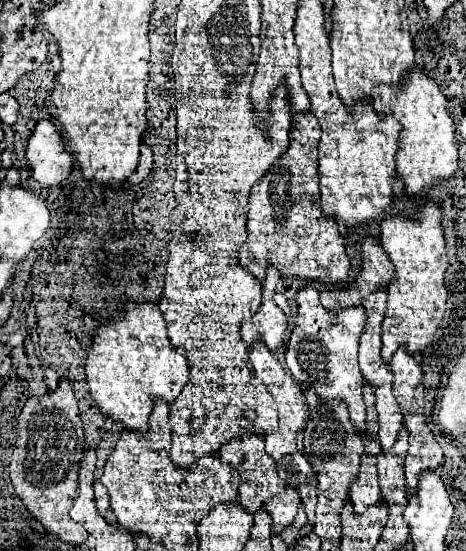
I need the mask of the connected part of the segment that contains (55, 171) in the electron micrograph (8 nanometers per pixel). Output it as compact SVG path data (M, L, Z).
M48 119L38 121L26 147L32 177L40 185L56 185L70 175L72 155L66 151L60 133Z

